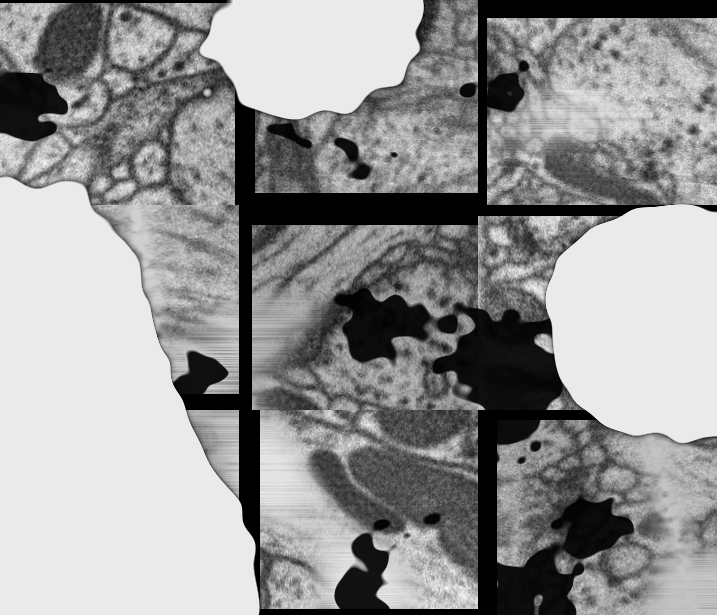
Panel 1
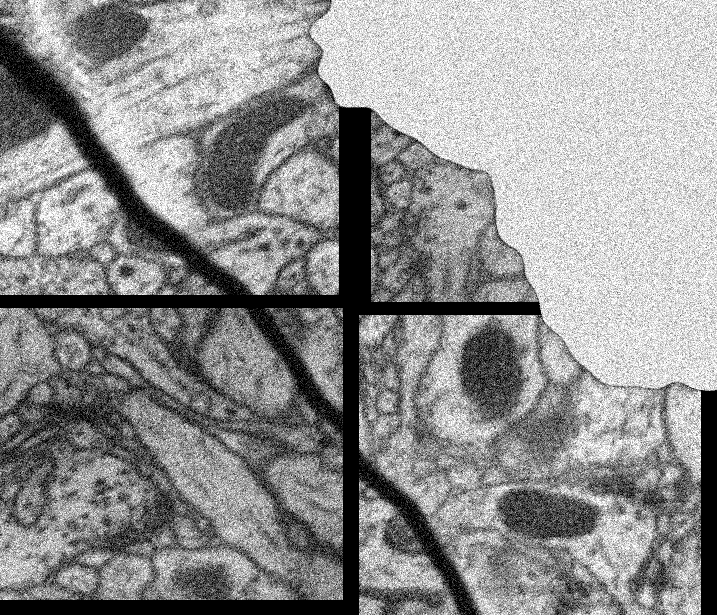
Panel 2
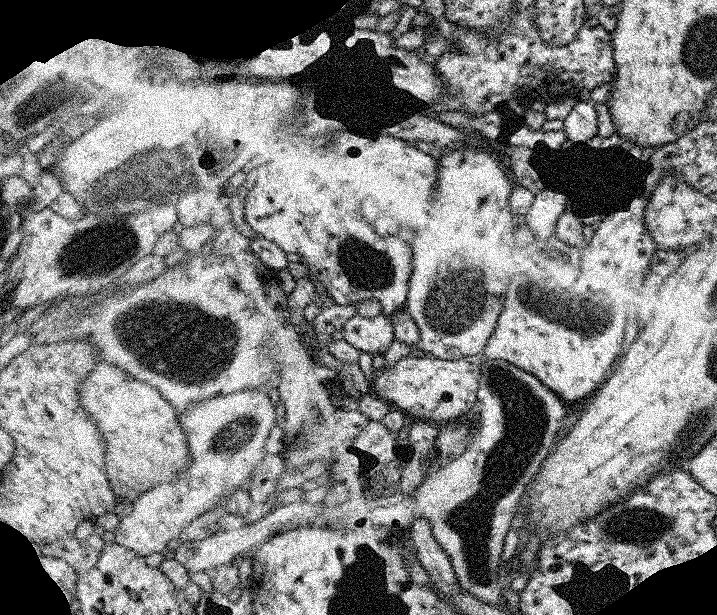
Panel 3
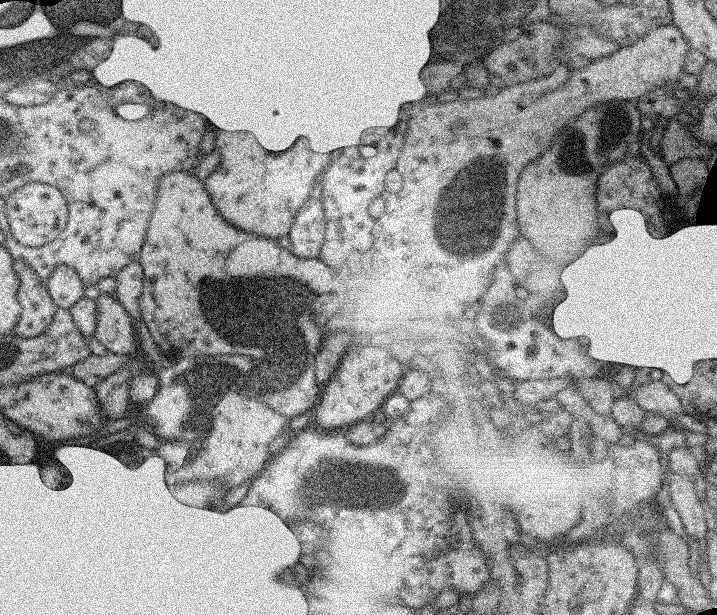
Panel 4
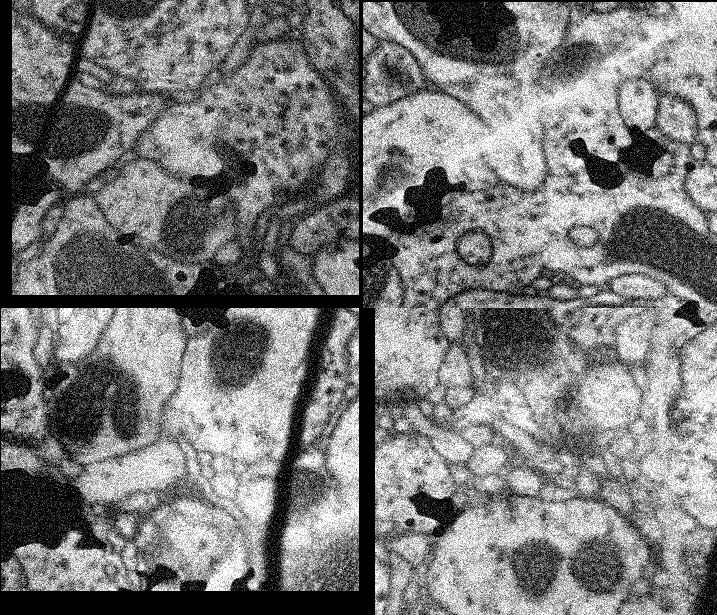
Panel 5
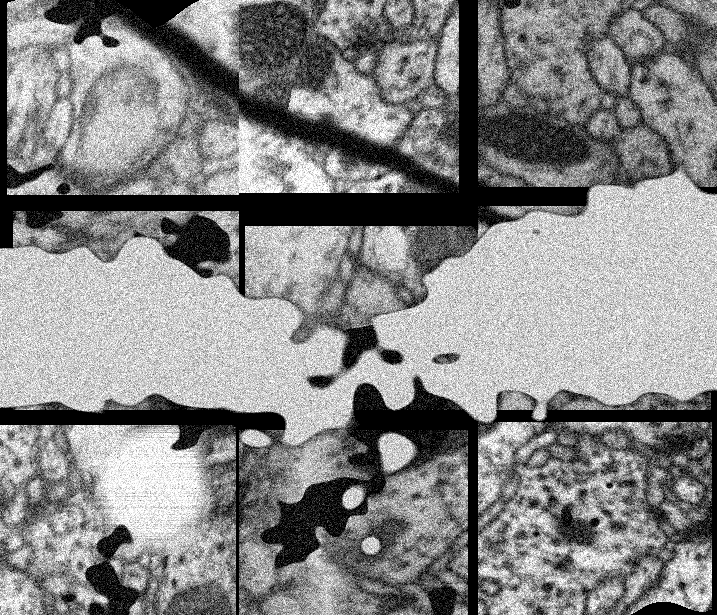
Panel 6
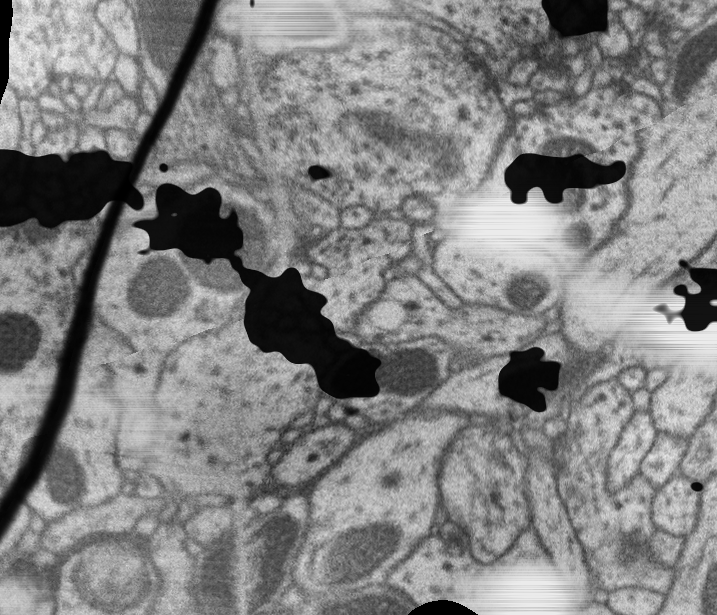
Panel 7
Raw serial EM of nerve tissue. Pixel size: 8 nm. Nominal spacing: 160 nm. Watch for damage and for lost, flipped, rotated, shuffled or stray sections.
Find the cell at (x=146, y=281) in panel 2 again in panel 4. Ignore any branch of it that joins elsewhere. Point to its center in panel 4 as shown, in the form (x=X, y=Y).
(x=114, y=331)

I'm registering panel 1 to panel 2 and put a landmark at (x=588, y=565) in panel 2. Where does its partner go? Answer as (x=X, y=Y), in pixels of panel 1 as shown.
(x=347, y=119)

